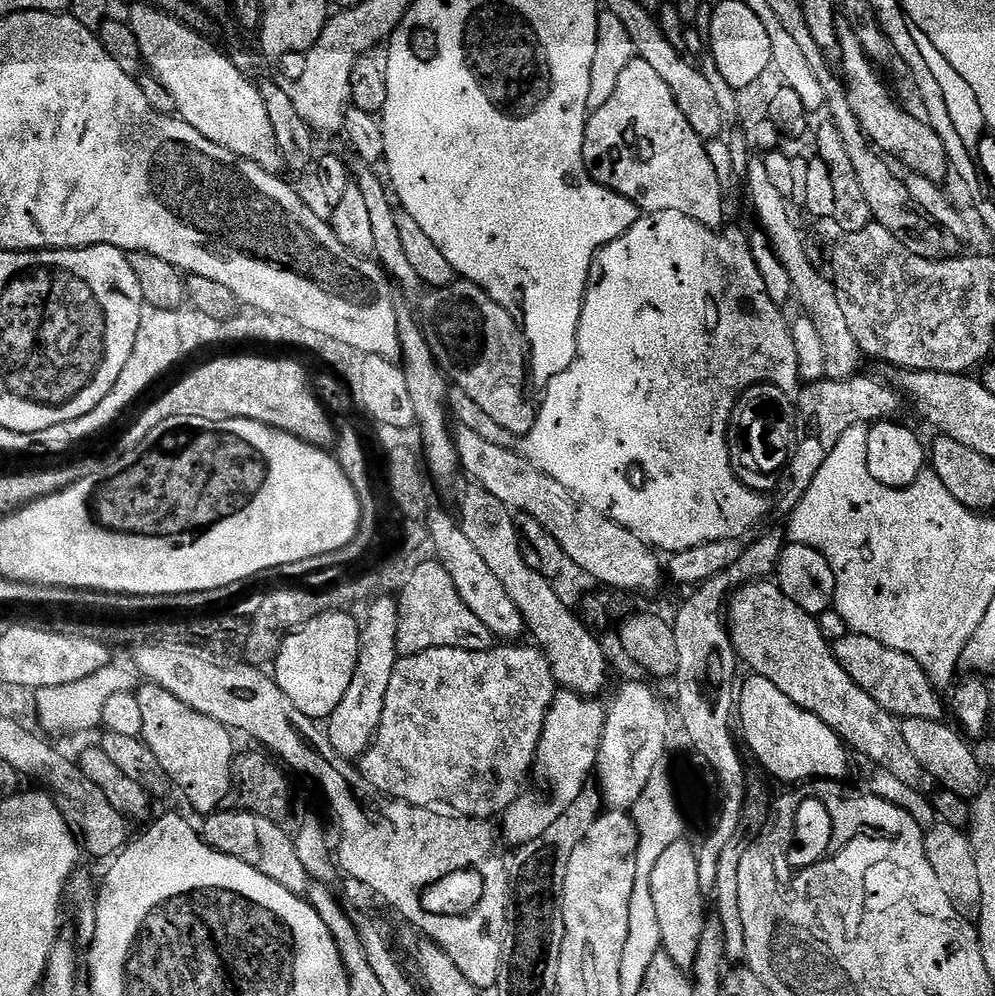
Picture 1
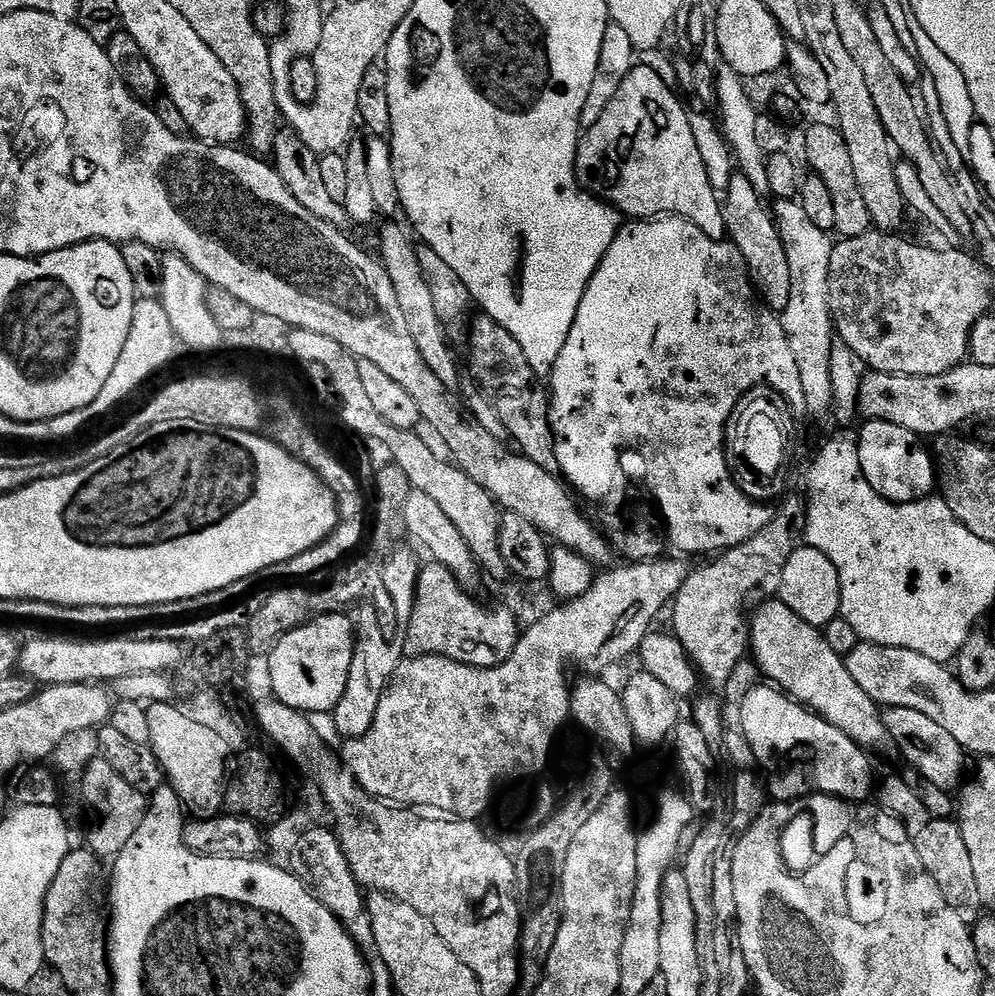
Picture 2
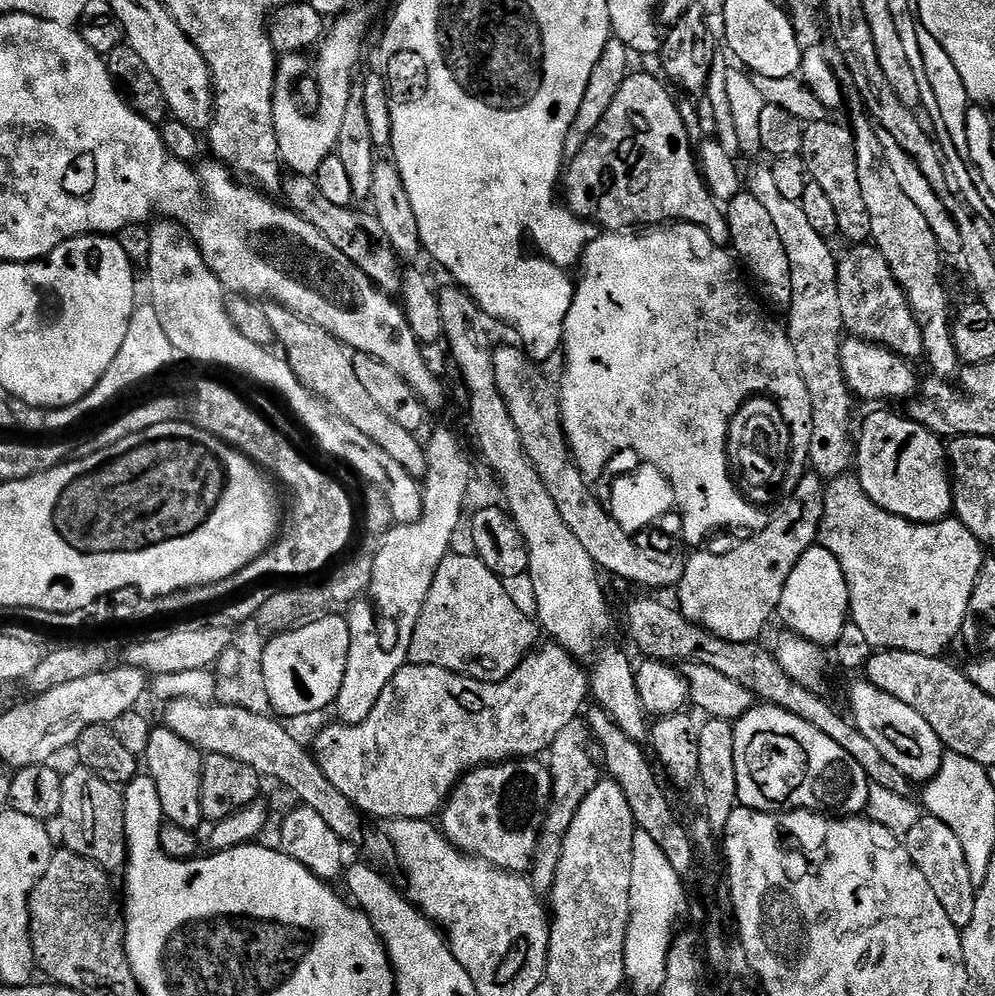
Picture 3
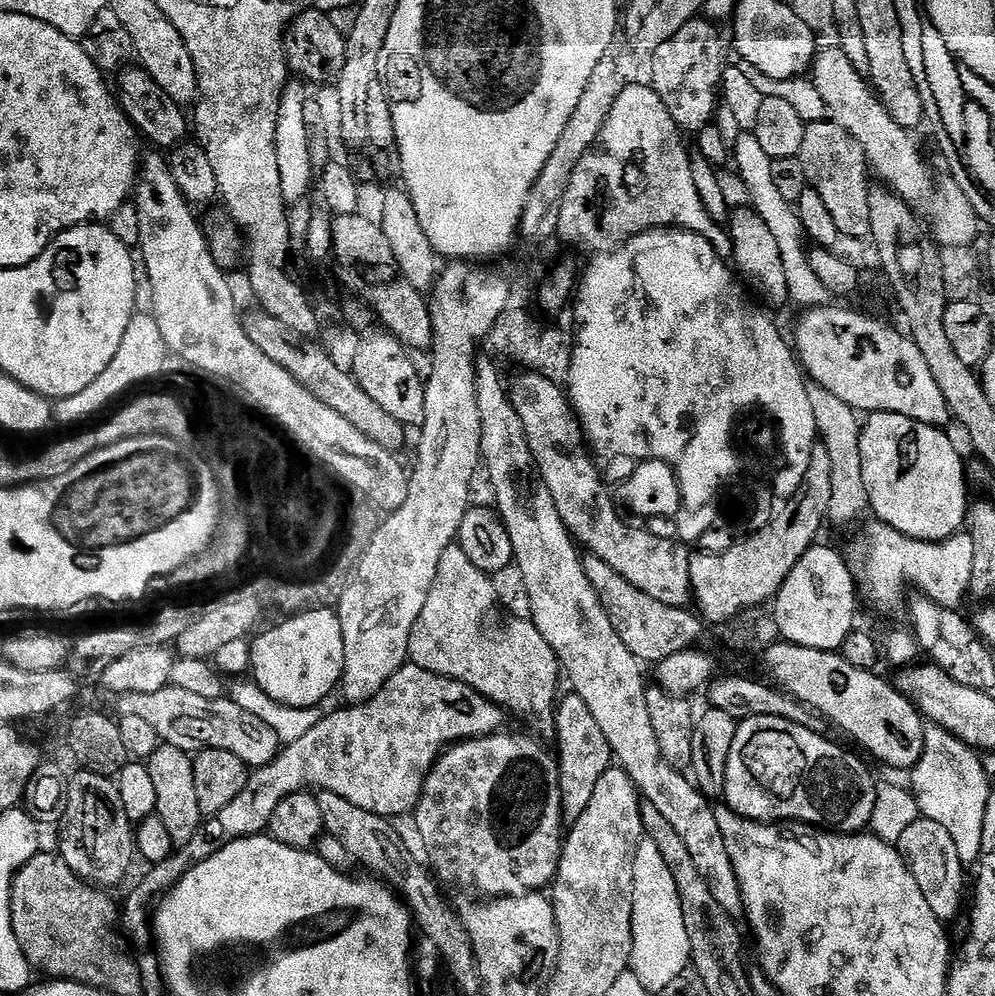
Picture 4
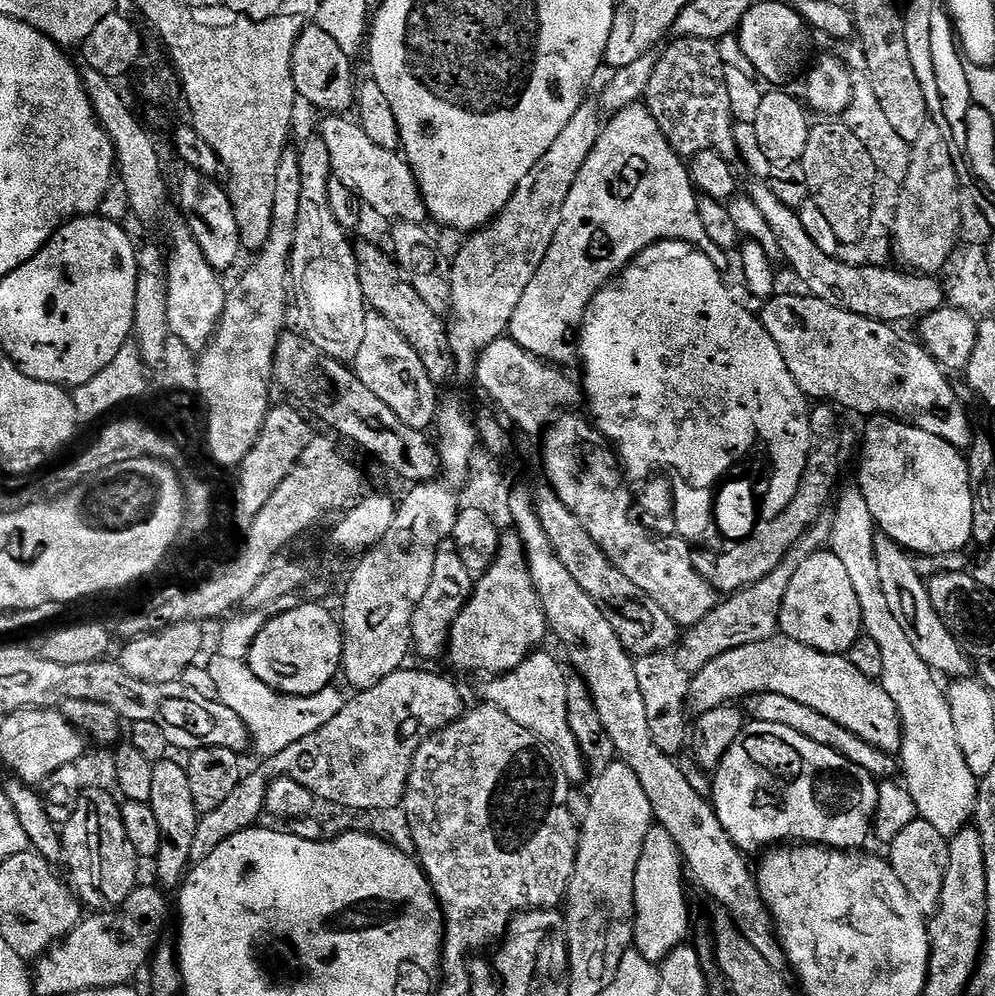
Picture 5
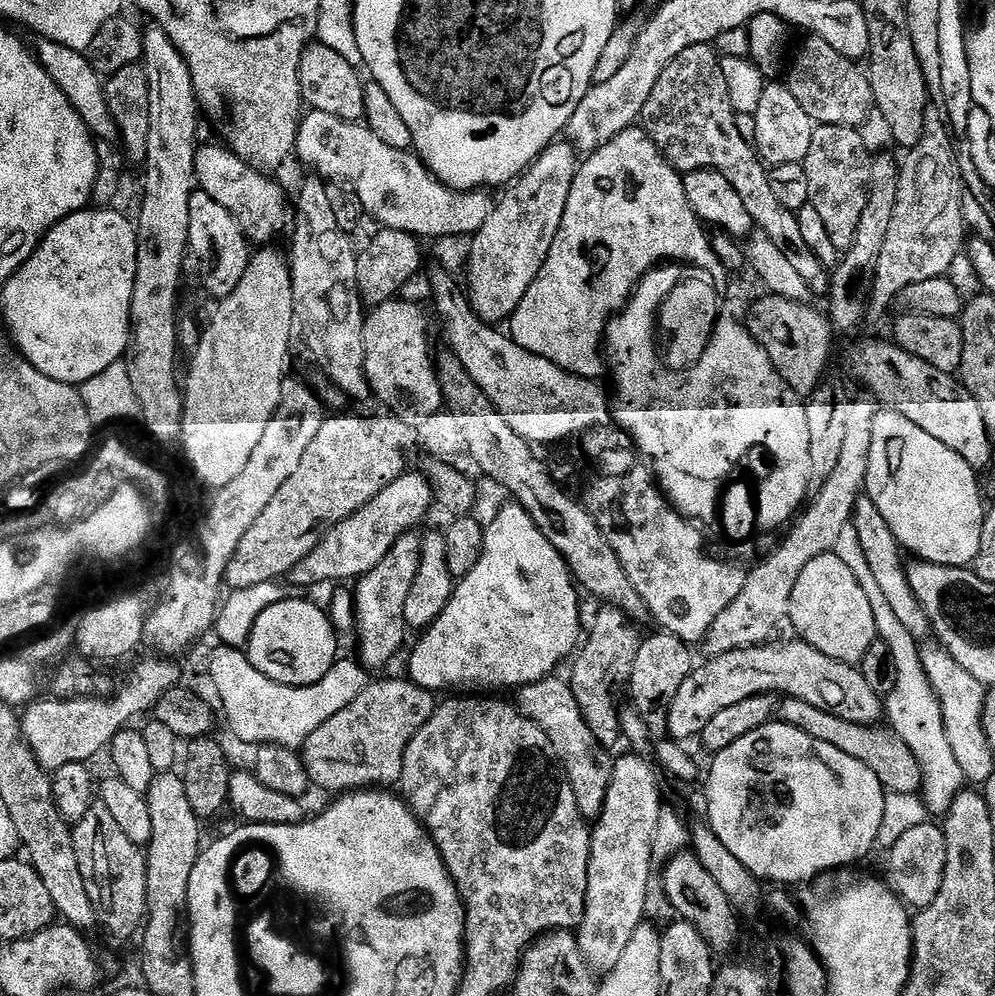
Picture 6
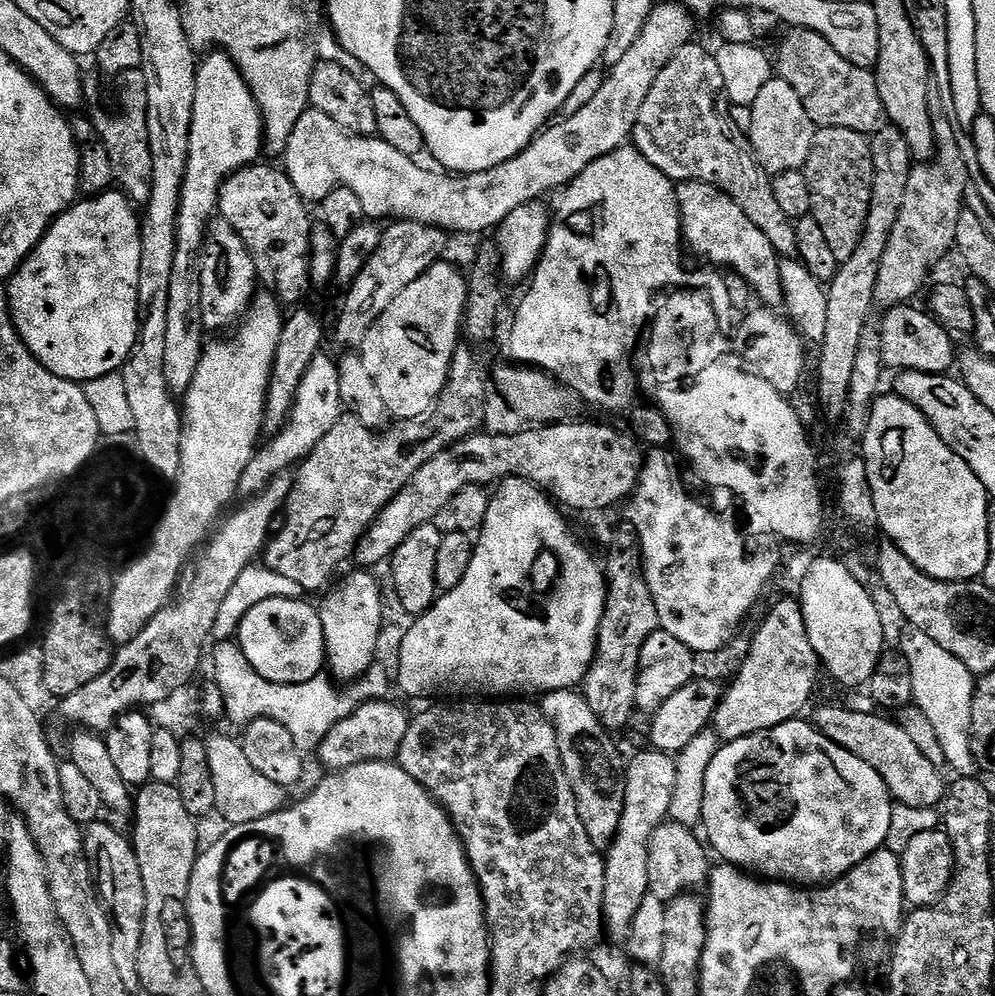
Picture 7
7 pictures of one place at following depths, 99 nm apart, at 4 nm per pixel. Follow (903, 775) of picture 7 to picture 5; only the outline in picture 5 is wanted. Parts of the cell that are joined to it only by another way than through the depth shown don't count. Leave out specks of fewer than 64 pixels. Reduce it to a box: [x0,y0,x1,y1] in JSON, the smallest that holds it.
[742,692,898,778]

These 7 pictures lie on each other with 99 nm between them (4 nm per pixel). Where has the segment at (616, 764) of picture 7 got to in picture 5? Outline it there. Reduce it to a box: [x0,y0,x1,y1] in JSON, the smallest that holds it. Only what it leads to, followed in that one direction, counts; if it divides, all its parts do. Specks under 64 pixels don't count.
[480,650,590,786]

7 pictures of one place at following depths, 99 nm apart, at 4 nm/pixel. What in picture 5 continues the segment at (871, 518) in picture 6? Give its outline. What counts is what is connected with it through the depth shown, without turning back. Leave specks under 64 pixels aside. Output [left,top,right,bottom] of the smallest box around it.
[874,534,974,677]

